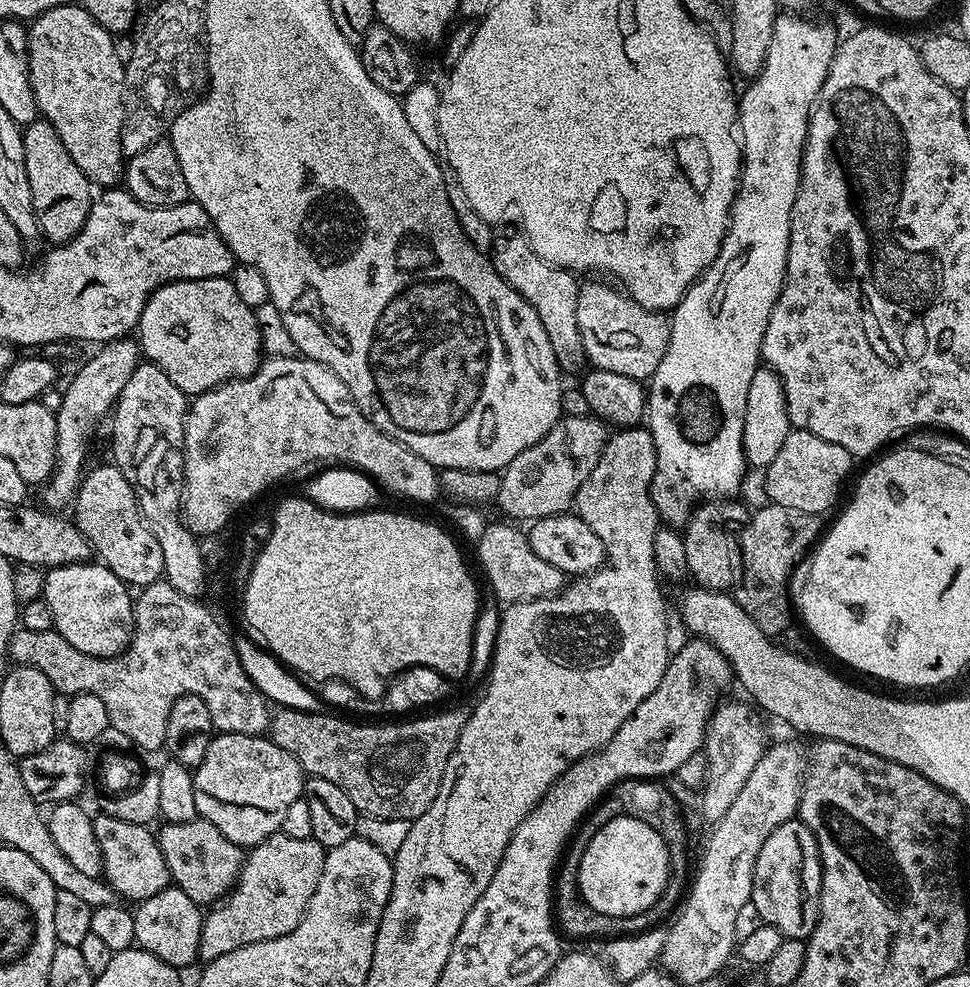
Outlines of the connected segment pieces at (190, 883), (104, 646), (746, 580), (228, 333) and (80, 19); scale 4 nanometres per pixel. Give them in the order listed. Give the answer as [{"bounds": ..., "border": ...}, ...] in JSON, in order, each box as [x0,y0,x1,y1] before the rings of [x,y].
[{"bounds":[158,818,246,906],"border":[[[199,818],[181,824],[165,823],[163,827],[164,829],[158,832],[158,839],[162,854],[166,858],[166,866],[172,875],[172,884],[183,890],[186,898],[190,898],[195,904],[212,906],[223,901],[236,885],[236,879],[240,877],[246,855],[245,849],[239,844],[230,842],[230,838],[226,838],[226,834],[218,830],[218,826]]]},{"bounds":[42,562,136,656],"border":[[[85,562],[82,564],[67,564],[61,568],[47,569],[46,575],[42,580],[42,599],[50,606],[50,614],[52,615],[52,627],[58,634],[62,634],[62,638],[66,638],[66,642],[70,642],[70,646],[74,646],[77,650],[82,650],[82,654],[90,654],[91,656],[119,656],[125,648],[132,642],[132,633],[136,626],[136,613],[134,611],[134,600],[130,595],[129,585],[123,584],[115,574],[110,571],[104,564],[99,562]]]},{"bounds":[734,502,822,638],"border":[[[771,502],[765,505],[753,514],[752,521],[744,528],[744,537],[741,535],[738,540],[743,552],[744,575],[734,589],[734,599],[742,610],[746,610],[746,614],[750,614],[750,618],[754,618],[754,622],[758,622],[758,630],[776,638],[794,620],[794,600],[788,597],[792,571],[821,539],[822,527],[821,517],[815,512],[794,510],[790,506],[778,506]]]},{"bounds":[138,276,262,398],"border":[[[223,276],[205,280],[175,280],[163,284],[152,293],[140,315],[138,343],[143,359],[156,364],[182,390],[185,396],[195,398],[231,380],[253,376],[262,363],[260,331],[255,311],[238,298],[231,279]]]},{"bounds":[27,2,126,190],"border":[[[65,2],[62,6],[54,6],[50,10],[46,10],[35,20],[27,25],[28,29],[28,81],[34,90],[34,98],[39,115],[43,119],[50,122],[50,126],[54,126],[54,130],[58,130],[58,138],[62,138],[62,146],[66,146],[66,150],[70,150],[70,158],[74,158],[74,162],[78,162],[78,170],[82,170],[82,174],[86,174],[86,178],[93,186],[99,186],[101,189],[107,190],[121,183],[124,170],[126,167],[126,157],[124,155],[124,147],[122,146],[122,126],[124,125],[124,65],[125,61],[120,60],[120,52],[116,49],[113,33],[107,32],[102,26],[98,26],[98,22],[94,22],[94,18],[79,3]]]}]

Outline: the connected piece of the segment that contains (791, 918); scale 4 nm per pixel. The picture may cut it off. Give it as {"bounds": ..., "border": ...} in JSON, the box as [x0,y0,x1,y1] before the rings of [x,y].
{"bounds":[750,818,822,941],"border":[[[793,818],[782,822],[762,842],[762,850],[754,862],[754,882],[750,903],[758,909],[765,924],[774,926],[789,940],[807,941],[814,930],[817,917],[804,916],[815,913],[822,890],[822,862],[820,850],[814,834],[804,825],[804,821]]]}

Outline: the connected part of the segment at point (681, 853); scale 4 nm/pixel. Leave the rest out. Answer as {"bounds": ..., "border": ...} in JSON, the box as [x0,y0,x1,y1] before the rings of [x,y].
{"bounds":[614,777,690,930],"border":[[[632,777],[629,780],[621,781],[614,792],[619,809],[625,815],[646,822],[648,826],[653,826],[654,830],[658,830],[662,834],[671,862],[671,874],[668,877],[667,886],[654,906],[650,910],[643,911],[642,914],[629,916],[631,920],[636,920],[636,924],[644,924],[648,930],[663,925],[664,920],[669,915],[670,918],[677,911],[685,897],[686,887],[690,880],[690,872],[688,876],[688,830],[686,822],[675,796],[662,784],[665,783],[652,778]]]}

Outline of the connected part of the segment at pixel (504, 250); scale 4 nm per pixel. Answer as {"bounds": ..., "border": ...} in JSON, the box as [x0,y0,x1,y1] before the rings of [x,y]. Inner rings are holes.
{"bounds":[490,234,588,373],"border":[[[523,234],[497,235],[492,242],[490,259],[494,270],[538,314],[546,338],[550,338],[550,350],[554,350],[556,365],[561,373],[585,371],[588,355],[582,346],[582,334],[578,334],[578,290],[581,281],[566,268],[555,268],[550,262],[538,258]]]}

